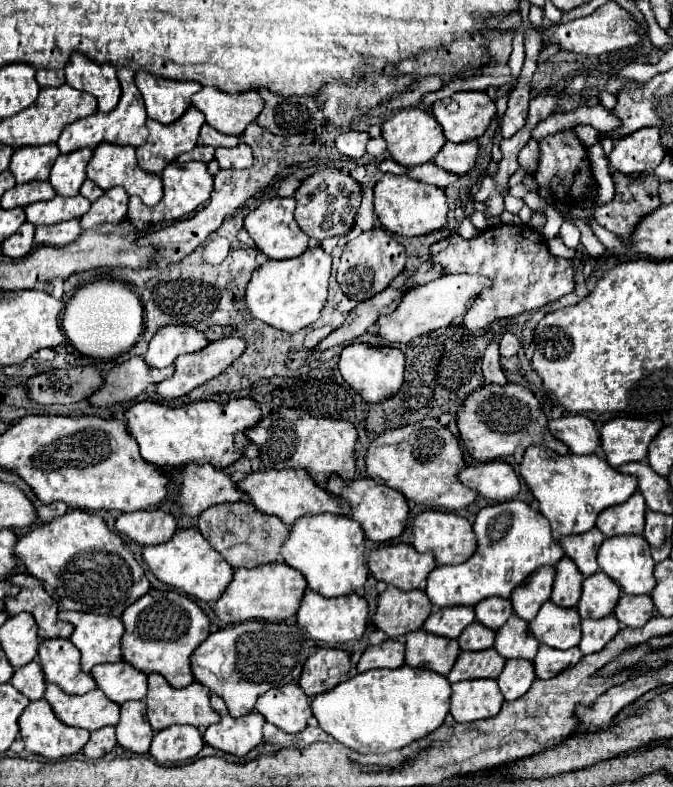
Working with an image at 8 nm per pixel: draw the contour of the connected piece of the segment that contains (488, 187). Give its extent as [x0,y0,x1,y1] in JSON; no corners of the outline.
[473,177,496,202]

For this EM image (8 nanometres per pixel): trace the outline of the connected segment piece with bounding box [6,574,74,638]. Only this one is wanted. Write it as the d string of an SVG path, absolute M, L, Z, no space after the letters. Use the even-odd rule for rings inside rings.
M16 574L12 582L20 586L20 592L16 596L6 598L8 614L34 614L40 638L68 638L72 634L74 626L70 622L58 620L58 604L52 596L48 596L38 578L30 574Z

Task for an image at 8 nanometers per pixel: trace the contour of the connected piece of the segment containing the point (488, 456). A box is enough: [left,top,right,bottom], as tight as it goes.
[458,384,570,462]

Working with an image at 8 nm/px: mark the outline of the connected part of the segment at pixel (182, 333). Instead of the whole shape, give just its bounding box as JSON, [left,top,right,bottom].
[144,326,208,368]

